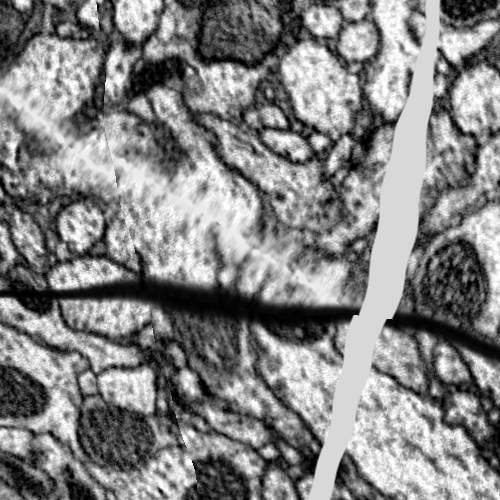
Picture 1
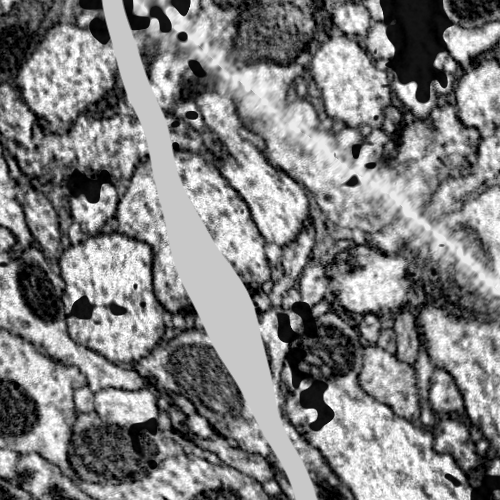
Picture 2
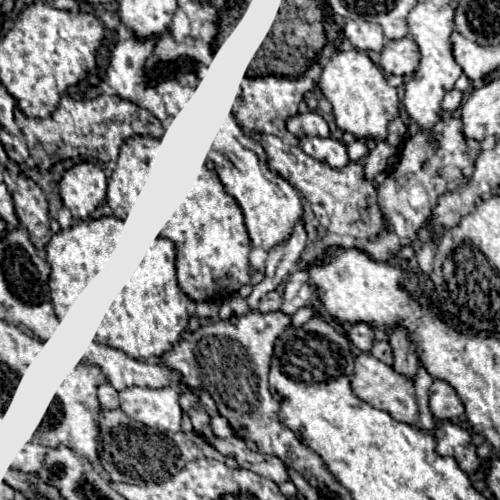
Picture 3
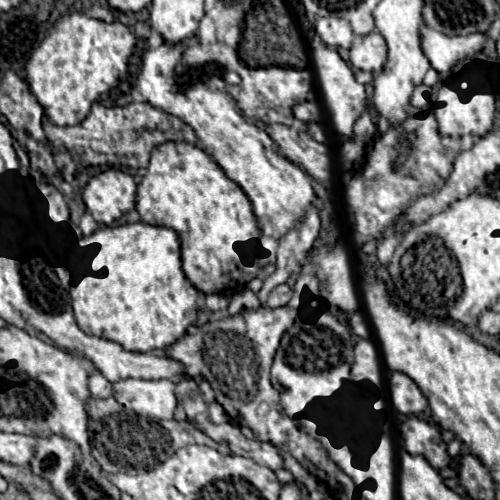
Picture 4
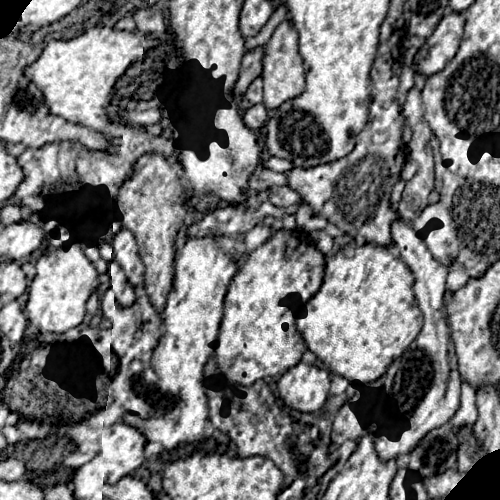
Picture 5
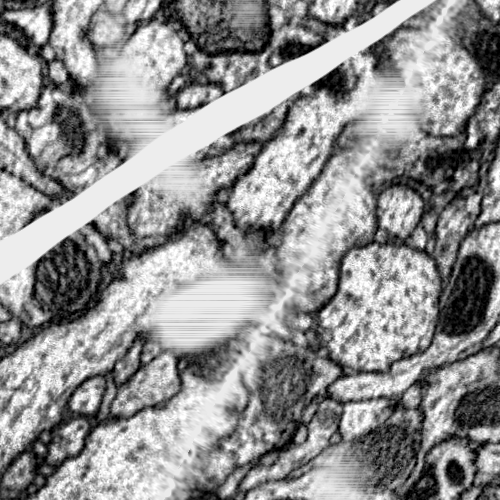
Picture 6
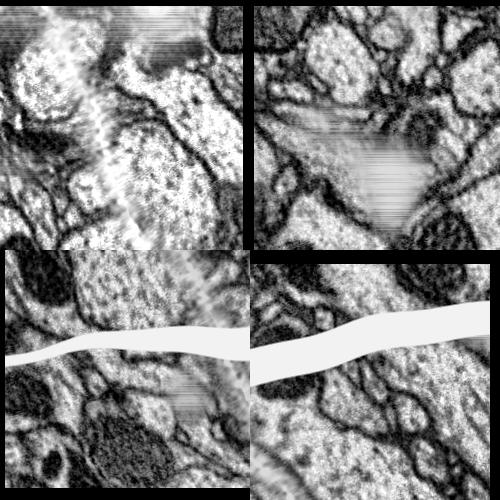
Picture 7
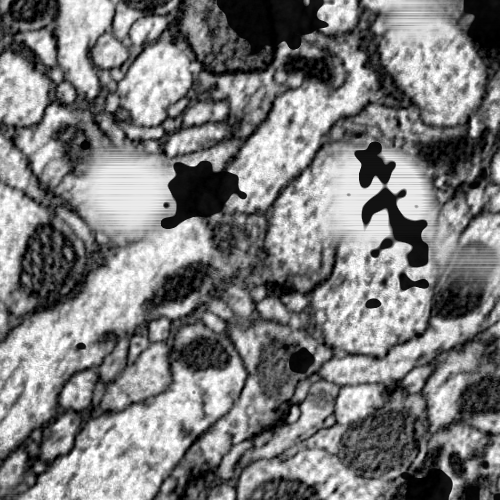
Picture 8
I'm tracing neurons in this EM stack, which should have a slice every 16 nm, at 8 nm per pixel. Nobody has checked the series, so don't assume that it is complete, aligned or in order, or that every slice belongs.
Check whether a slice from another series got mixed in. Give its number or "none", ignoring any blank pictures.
none

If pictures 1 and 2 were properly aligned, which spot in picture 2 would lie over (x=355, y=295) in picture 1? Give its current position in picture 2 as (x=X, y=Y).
(x=413, y=287)

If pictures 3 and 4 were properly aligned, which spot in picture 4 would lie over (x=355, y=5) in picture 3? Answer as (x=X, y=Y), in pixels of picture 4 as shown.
(x=326, y=2)

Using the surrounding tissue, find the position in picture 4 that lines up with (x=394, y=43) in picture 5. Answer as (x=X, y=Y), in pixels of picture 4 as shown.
(x=330, y=479)

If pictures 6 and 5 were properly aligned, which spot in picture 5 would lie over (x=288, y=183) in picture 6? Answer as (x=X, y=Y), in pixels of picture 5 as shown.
(x=205, y=305)

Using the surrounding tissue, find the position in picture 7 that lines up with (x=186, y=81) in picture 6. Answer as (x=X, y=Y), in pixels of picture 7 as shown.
(x=304, y=78)

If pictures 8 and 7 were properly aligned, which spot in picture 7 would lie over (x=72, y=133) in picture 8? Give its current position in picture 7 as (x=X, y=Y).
(x=425, y=119)

